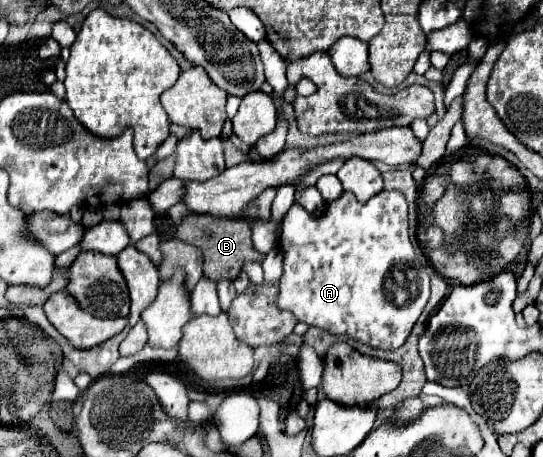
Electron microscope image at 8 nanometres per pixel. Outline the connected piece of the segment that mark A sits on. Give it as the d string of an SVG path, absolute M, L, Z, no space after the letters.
M382 190L366 204L360 204L352 192L344 192L332 204L326 204L318 216L308 214L300 204L292 204L282 220L280 252L284 256L284 272L276 306L292 312L298 322L324 328L336 336L356 338L372 348L396 350L402 346L430 298L428 272L418 262L408 240L406 196L398 190Z

